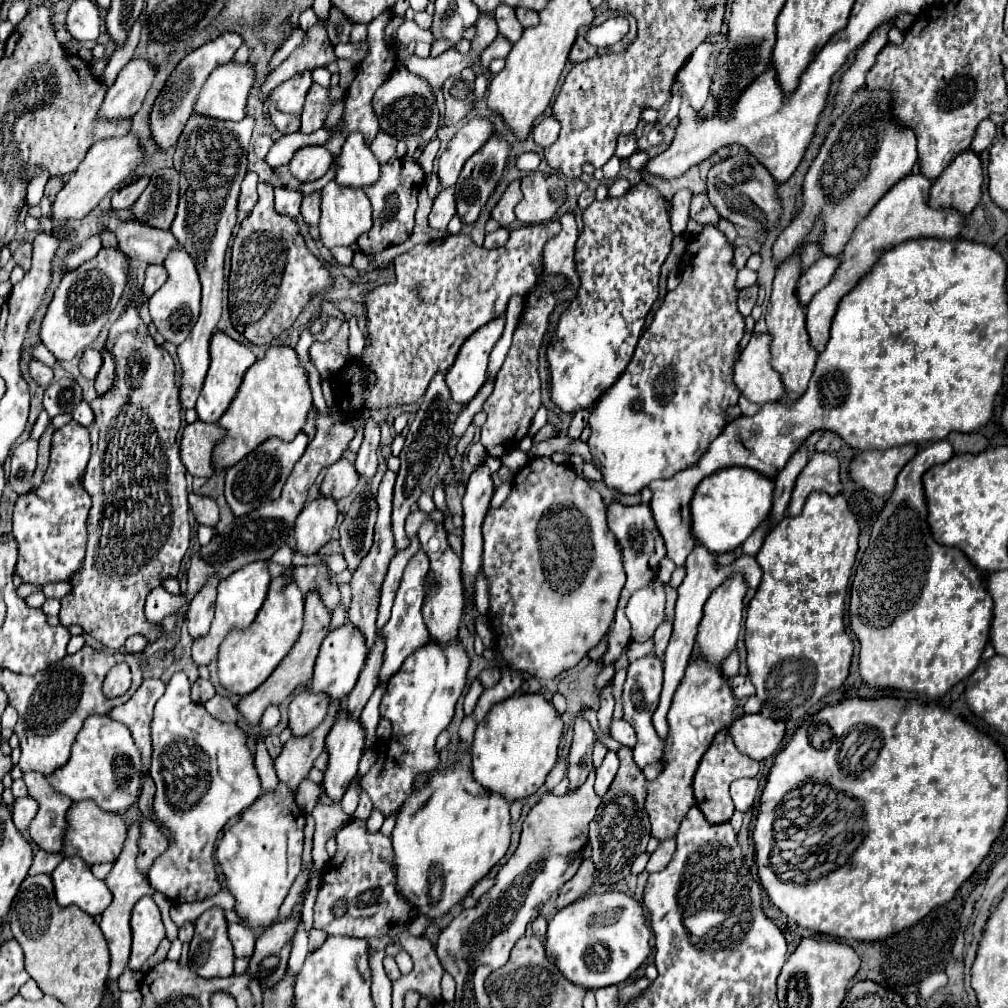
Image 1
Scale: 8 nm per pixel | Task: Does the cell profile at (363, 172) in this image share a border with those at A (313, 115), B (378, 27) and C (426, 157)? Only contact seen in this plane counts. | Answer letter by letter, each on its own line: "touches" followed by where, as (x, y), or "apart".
A: apart
B: touches (348, 137)
C: apart

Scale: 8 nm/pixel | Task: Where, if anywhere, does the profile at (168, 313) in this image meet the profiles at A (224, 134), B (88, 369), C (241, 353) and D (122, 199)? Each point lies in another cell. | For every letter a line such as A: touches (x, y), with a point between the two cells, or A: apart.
A: touches (201, 291)
B: apart
C: apart
D: apart

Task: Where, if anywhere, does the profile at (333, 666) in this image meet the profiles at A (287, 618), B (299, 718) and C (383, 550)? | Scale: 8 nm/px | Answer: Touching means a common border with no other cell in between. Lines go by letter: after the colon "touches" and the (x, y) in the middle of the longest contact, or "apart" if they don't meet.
A: apart
B: touches (321, 691)
C: touches (362, 634)

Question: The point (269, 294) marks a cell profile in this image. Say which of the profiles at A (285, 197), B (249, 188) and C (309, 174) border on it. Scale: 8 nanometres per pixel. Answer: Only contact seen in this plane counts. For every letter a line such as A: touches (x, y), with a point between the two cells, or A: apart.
A: touches (277, 210)
B: touches (257, 198)
C: apart

